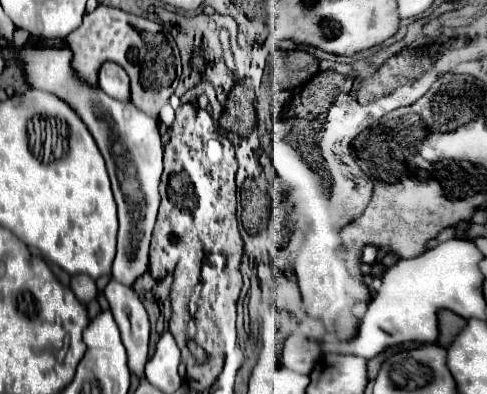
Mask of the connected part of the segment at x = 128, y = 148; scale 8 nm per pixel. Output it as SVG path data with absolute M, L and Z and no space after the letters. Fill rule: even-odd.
M21 49L19 59L25 63L23 71L27 81L35 89L45 89L61 95L77 109L77 115L85 121L87 129L93 133L109 171L113 185L113 195L119 209L119 235L117 235L117 257L113 261L113 279L135 281L149 269L149 243L153 225L159 209L159 179L163 171L163 143L155 127L155 119L139 111L133 103L123 103L109 97L99 87L89 87L71 69L71 53L63 49ZM125 265L133 265L127 269Z

